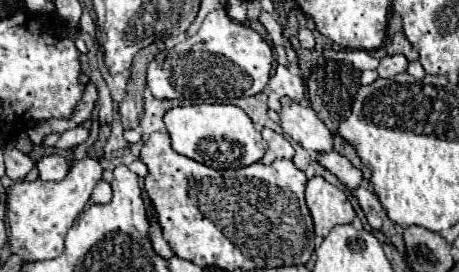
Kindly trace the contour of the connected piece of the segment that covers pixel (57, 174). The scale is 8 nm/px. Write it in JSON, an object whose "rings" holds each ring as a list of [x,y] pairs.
{"rings":[[[47,155],[37,161],[37,169],[39,169],[39,179],[61,181],[69,171],[69,163],[61,155]]]}

